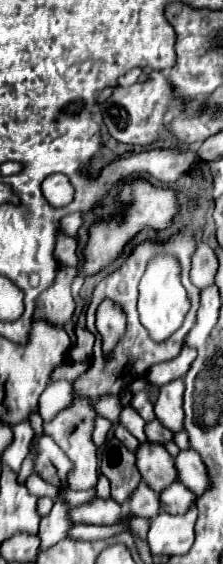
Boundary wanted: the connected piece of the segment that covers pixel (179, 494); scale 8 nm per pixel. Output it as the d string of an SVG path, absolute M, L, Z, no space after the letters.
M175 482L175 486L163 490L159 498L163 498L163 510L169 514L185 514L197 500L197 496L181 482Z

